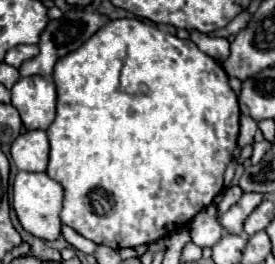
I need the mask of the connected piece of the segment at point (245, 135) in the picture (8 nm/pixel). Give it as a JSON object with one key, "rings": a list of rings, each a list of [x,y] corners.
{"rings":[[[246,114],[240,116],[240,136],[238,136],[238,146],[246,146],[246,144],[252,144],[254,142],[254,126],[256,122],[252,118],[248,118]]]}

